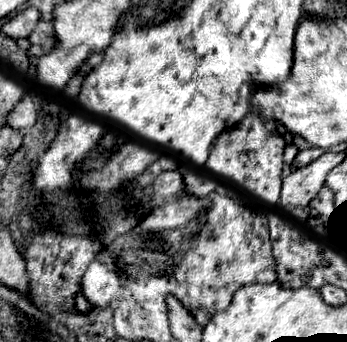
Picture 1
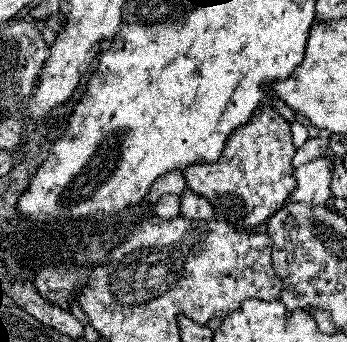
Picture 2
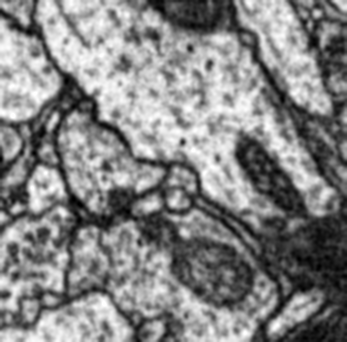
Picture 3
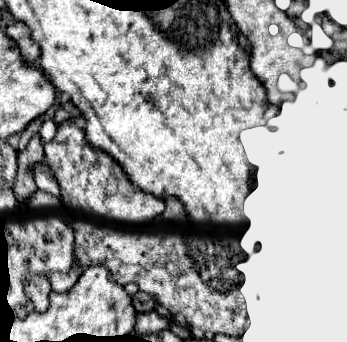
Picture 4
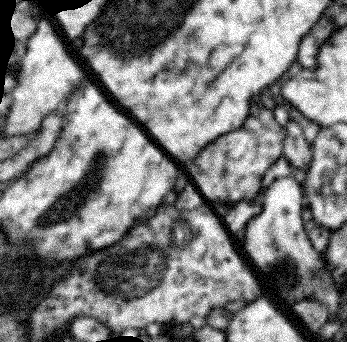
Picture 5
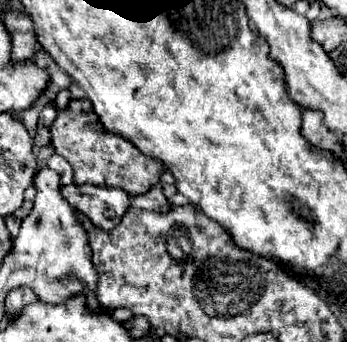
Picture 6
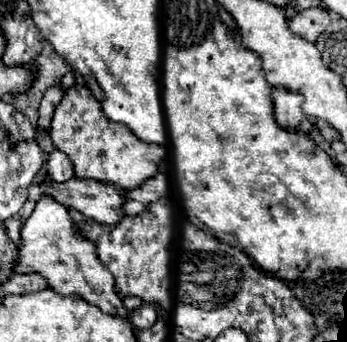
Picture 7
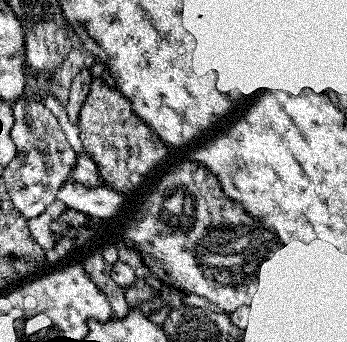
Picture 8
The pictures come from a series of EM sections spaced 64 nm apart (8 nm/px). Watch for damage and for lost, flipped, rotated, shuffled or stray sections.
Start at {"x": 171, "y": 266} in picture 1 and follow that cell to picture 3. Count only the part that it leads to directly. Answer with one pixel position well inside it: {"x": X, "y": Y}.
{"x": 190, "y": 266}

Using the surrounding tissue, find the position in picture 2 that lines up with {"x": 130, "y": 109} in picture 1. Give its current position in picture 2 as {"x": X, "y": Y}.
{"x": 148, "y": 90}

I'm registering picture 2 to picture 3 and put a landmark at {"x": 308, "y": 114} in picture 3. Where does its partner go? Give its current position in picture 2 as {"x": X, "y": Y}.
{"x": 42, "y": 122}

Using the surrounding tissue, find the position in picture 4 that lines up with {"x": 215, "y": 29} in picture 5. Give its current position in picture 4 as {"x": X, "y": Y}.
{"x": 130, "y": 48}

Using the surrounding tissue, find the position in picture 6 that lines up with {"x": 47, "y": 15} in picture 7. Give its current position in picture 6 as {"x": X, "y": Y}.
{"x": 46, "y": 21}

